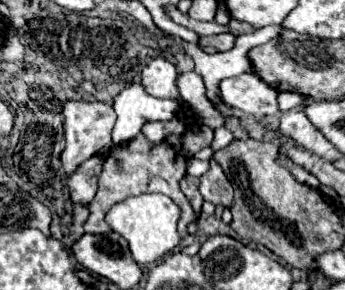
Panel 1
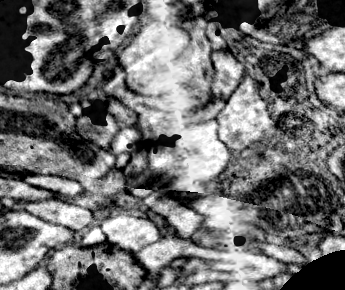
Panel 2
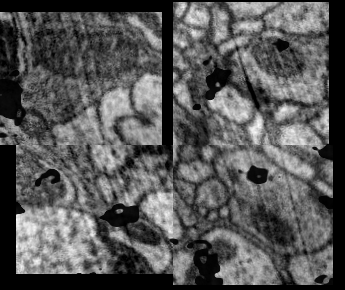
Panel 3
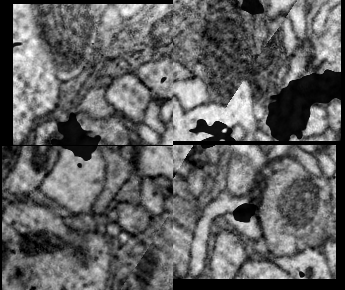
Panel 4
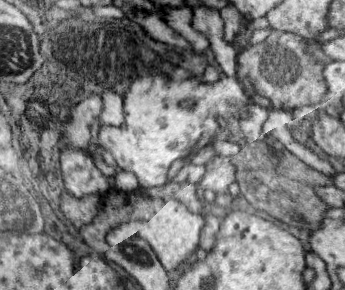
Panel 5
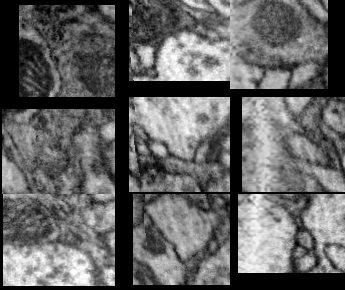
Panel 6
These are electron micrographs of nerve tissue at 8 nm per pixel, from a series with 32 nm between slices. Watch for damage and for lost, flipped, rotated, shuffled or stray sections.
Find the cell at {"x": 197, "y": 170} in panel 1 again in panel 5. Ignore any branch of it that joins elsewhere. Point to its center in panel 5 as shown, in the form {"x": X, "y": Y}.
{"x": 187, "y": 173}

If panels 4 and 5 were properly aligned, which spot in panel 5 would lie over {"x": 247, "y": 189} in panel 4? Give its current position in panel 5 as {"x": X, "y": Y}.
{"x": 252, "y": 106}

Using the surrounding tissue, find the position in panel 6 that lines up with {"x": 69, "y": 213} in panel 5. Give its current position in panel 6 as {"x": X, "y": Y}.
{"x": 89, "y": 223}

